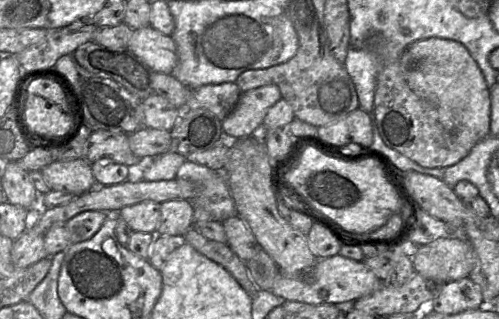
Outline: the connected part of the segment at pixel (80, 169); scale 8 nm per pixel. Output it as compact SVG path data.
M86 159L56 161L42 168L40 172L55 191L80 196L97 186L91 164Z

